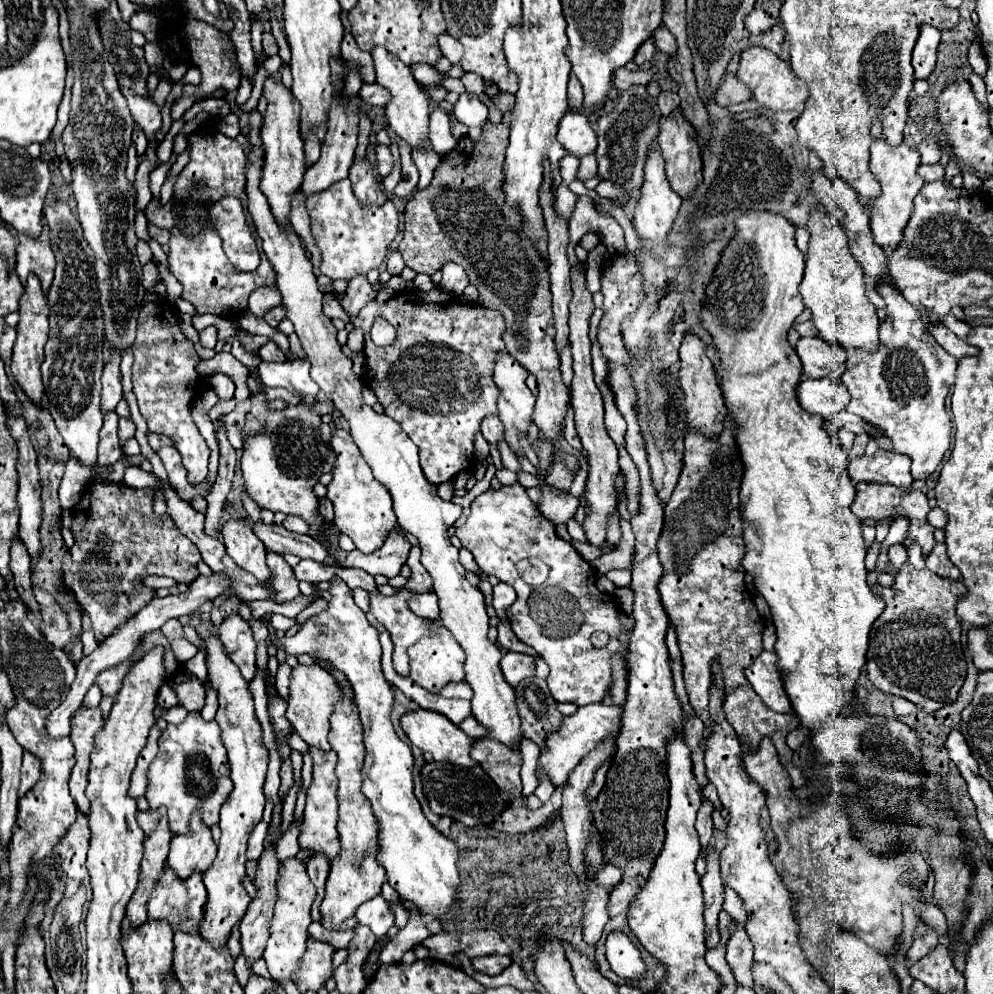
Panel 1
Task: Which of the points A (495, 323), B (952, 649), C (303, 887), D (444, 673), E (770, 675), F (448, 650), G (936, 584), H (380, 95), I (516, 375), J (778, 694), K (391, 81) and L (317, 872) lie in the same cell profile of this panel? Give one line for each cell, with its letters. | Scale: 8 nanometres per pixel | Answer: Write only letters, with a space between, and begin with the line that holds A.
A
B G
C
D F
E J
H
I
K
L

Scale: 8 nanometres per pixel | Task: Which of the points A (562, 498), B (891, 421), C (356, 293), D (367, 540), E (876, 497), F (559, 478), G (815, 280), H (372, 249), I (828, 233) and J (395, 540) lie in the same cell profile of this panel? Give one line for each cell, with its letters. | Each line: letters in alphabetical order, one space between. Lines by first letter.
A
B
C
D
E
F
G I
H
J

